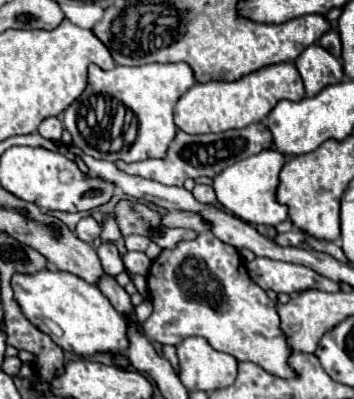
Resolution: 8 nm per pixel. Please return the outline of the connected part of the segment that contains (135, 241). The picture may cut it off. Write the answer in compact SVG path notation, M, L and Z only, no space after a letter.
M129 235L129 237L125 237L125 245L127 245L127 249L131 251L145 251L147 247L149 247L149 237L141 237L141 235Z

